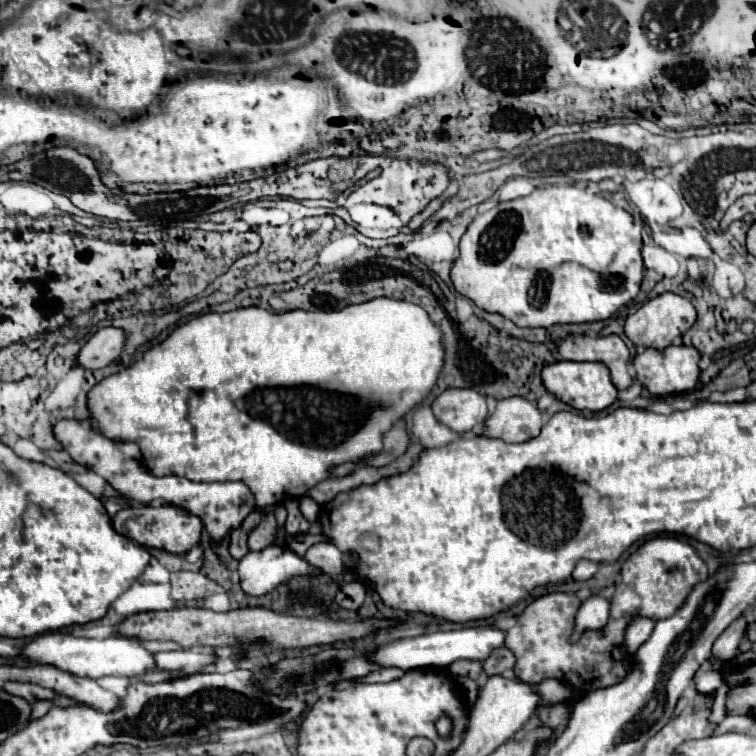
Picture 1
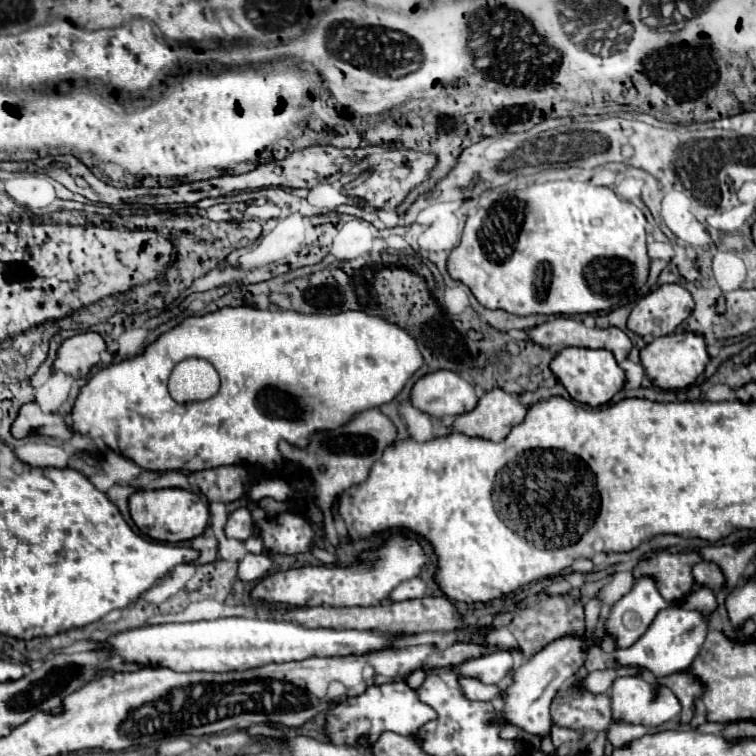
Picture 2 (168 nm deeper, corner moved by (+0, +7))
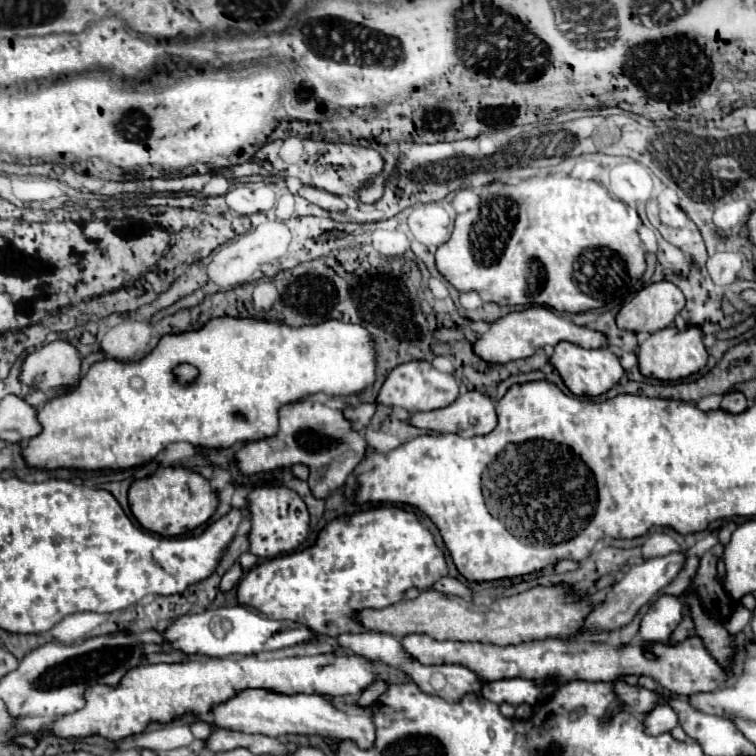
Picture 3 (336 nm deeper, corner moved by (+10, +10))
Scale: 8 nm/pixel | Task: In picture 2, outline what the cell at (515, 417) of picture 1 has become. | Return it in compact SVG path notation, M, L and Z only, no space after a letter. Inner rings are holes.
M491 389L477 401L473 411L457 415L451 427L469 437L501 441L513 425L523 421L525 413L527 407L523 407L515 395Z

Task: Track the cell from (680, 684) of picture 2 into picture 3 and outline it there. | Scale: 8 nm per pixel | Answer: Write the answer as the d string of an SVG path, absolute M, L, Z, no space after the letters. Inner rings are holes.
M657 704L653 712L645 716L645 728L649 734L663 734L677 726L677 714L669 704Z

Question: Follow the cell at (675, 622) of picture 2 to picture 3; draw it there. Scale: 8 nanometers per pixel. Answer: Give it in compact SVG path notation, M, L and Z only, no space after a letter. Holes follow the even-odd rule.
M663 594L649 606L647 614L641 618L639 638L643 644L667 642L681 620L683 606L675 604L675 596Z

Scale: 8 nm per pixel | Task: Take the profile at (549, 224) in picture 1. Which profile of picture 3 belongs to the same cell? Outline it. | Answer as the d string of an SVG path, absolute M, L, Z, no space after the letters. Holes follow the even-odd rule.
M535 176L535 178L527 178L523 182L519 182L517 186L507 186L501 182L489 184L485 188L483 200L477 208L459 214L455 218L455 230L451 234L451 238L441 244L435 252L435 260L437 260L437 270L459 290L459 292L477 292L481 296L483 302L497 302L499 306L547 306L559 312L587 312L587 310L597 310L597 308L615 308L621 306L633 292L635 286L635 278L639 280L645 272L645 250L639 238L637 228L641 226L641 220L637 216L637 212L627 206L621 200L615 200L607 194L607 190L589 180L577 180L571 176Z

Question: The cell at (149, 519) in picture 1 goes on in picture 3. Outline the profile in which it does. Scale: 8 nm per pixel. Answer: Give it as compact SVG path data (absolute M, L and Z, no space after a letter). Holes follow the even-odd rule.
M159 468L157 474L135 480L129 488L129 508L135 520L159 536L181 536L205 524L217 508L217 494L209 482L185 468Z

